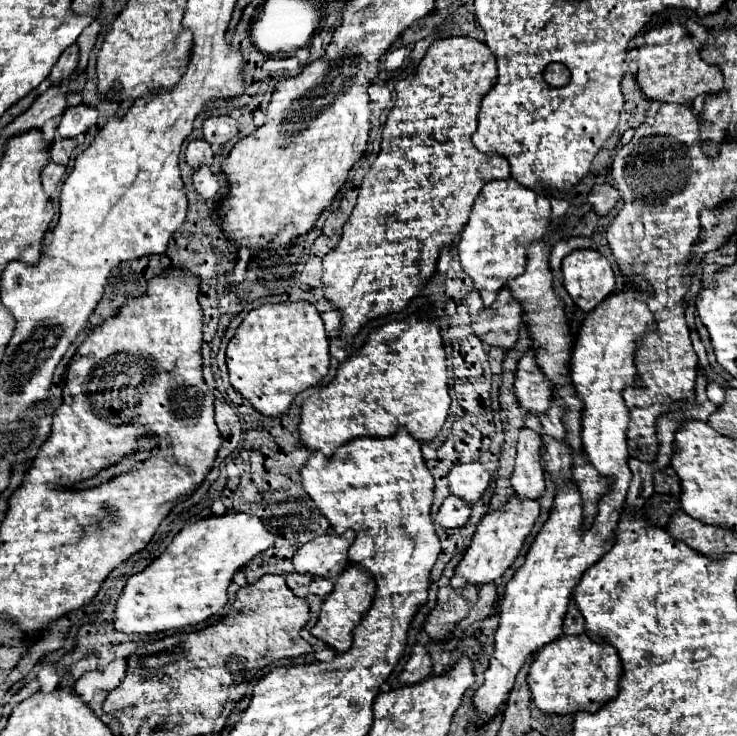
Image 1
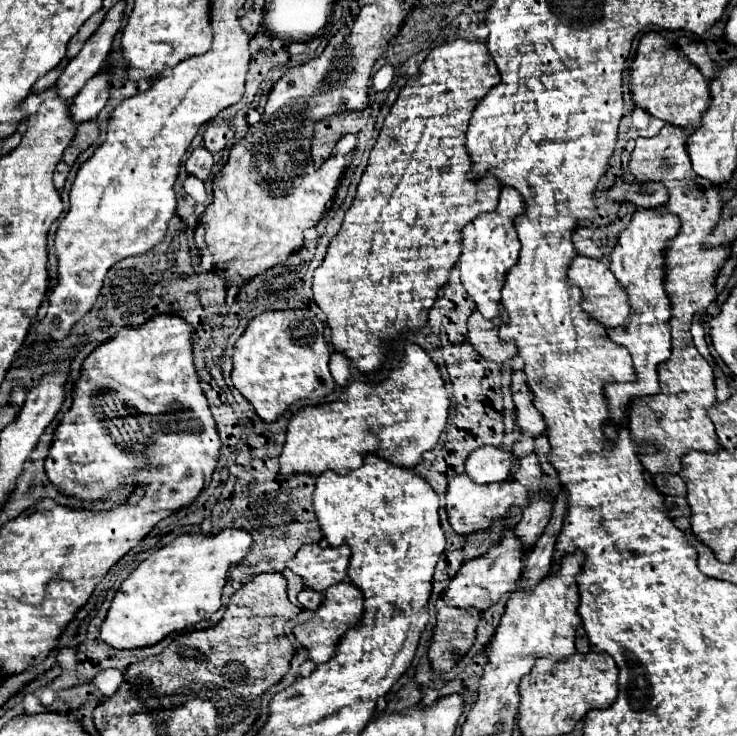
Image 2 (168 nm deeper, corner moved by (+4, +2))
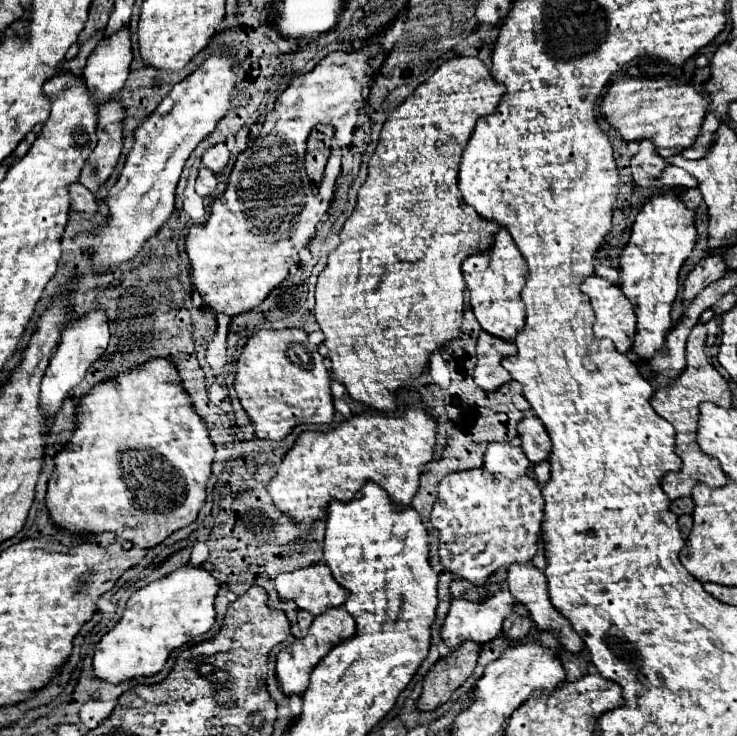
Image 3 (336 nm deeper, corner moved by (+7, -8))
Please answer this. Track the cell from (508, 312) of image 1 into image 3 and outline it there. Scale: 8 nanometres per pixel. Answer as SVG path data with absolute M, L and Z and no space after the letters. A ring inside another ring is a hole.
M481 332L477 338L477 364L473 368L473 380L487 392L497 390L511 380L511 374L501 366L501 354L495 348L495 338Z

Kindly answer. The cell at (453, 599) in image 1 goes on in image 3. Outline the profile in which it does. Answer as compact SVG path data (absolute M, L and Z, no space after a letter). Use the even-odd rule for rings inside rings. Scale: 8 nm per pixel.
M463 642L445 658L437 660L423 680L423 692L417 702L419 710L433 710L447 702L451 694L473 674L479 660L479 646L475 642Z

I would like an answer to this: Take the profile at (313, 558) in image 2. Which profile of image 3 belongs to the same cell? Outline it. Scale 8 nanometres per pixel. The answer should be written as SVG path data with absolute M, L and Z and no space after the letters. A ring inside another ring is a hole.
M311 564L293 572L281 572L275 578L275 588L283 600L295 600L299 608L313 616L327 608L341 606L347 598L345 588L333 578L325 564Z

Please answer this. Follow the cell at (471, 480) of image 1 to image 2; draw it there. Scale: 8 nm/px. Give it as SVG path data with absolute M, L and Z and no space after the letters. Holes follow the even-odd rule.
M480 446L466 460L466 474L472 476L478 484L490 484L498 480L508 480L512 474L516 456L510 450L502 450L500 446Z

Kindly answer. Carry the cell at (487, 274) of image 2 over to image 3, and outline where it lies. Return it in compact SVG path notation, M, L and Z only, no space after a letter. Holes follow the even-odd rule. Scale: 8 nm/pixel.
M501 228L493 236L493 246L485 252L473 254L463 262L463 278L471 298L471 310L481 328L493 336L513 340L517 330L525 324L525 304L521 302L521 290L525 286L525 258L515 246L511 234Z

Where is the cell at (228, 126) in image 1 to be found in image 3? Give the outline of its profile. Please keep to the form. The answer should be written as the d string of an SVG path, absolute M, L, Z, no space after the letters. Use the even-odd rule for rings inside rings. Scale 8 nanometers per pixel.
M215 144L215 146L211 146L211 148L203 154L201 160L203 160L205 168L209 168L209 170L215 172L215 174L219 174L219 172L227 166L227 162L229 162L229 150L227 150L225 144Z

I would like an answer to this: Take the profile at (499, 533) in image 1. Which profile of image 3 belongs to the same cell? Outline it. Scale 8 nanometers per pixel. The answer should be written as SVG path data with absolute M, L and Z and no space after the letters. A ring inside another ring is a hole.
M503 580L499 590L493 592L493 596L481 600L481 602L471 602L471 600L465 600L465 598L455 598L451 602L451 608L443 620L443 628L441 628L441 638L445 640L445 644L449 648L455 648L459 646L459 642L465 642L465 640L473 640L477 644L485 644L493 638L497 638L503 630L503 620L507 618L509 610L513 608L515 604L515 598L513 594L509 592L509 584Z

